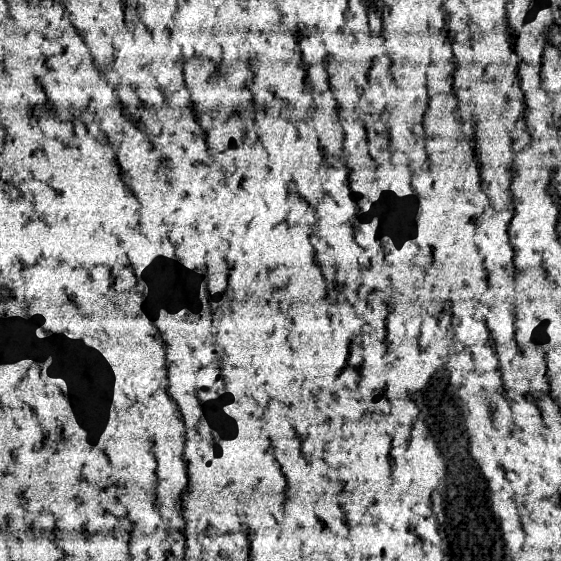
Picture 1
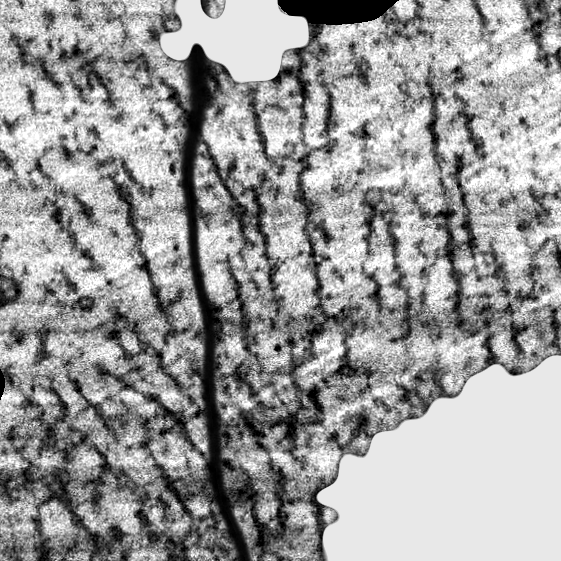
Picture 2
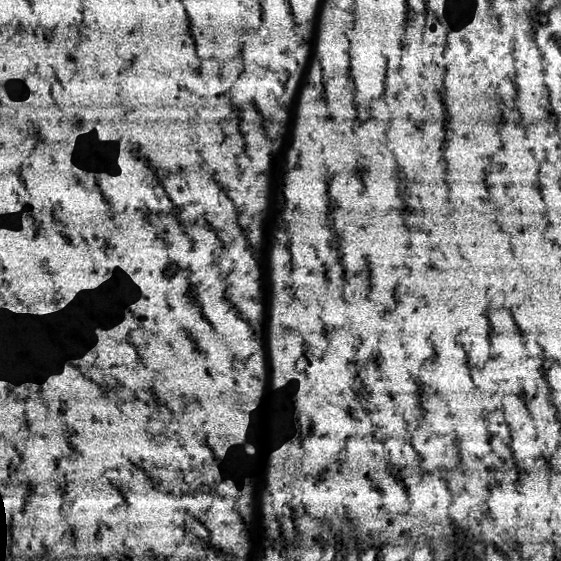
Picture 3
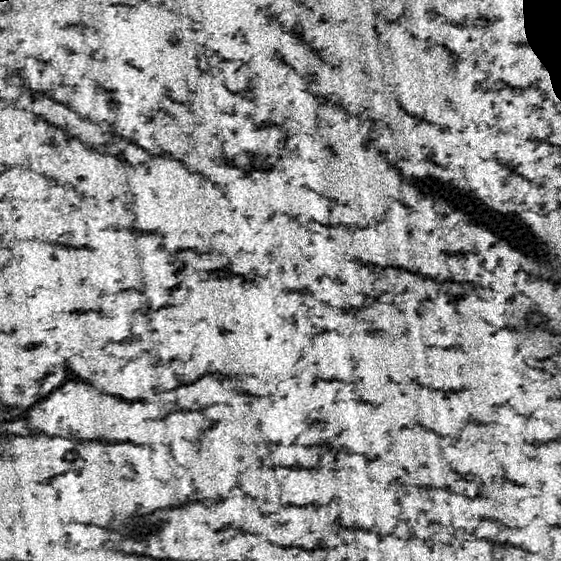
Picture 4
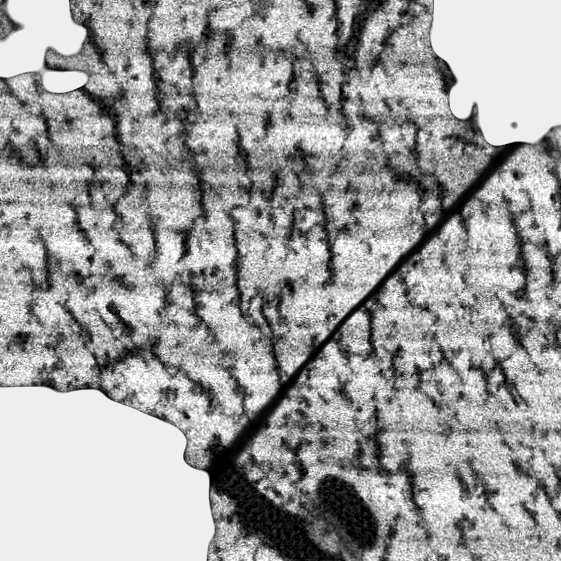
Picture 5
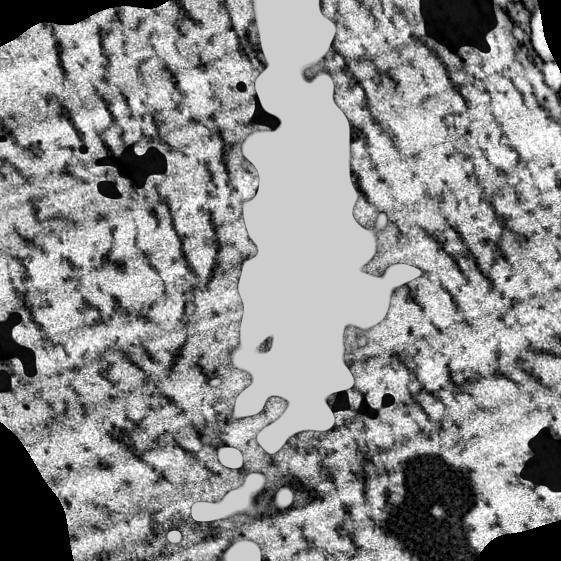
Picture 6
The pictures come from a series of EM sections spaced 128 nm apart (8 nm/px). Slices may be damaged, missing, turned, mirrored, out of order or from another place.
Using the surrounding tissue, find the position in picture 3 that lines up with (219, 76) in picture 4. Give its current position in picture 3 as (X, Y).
(78, 253)

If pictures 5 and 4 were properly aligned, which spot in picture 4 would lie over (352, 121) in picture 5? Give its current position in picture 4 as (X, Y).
(120, 366)

